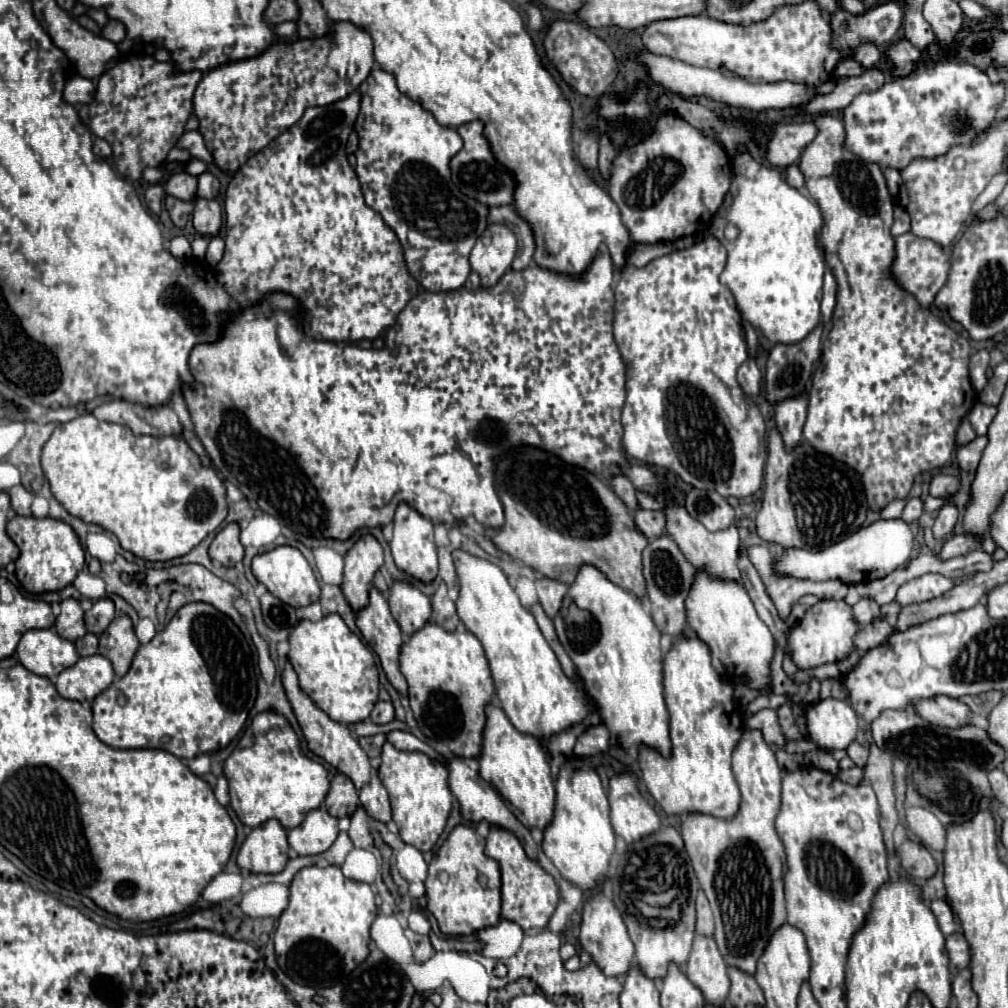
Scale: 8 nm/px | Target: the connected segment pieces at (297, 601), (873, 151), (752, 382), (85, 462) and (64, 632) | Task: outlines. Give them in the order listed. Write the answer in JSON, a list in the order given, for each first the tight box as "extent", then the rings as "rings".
[{"extent":[251,546,319,608],"rings":[[[277,546],[269,552],[263,552],[259,556],[253,558],[251,570],[255,574],[255,578],[267,586],[267,590],[277,596],[279,600],[285,600],[285,604],[293,606],[293,608],[303,608],[309,606],[313,602],[319,600],[319,584],[317,578],[311,570],[311,566],[307,564],[305,556],[293,548],[293,546]]]},{"extent":[843,60,1003,170],"rings":[[[943,60],[911,76],[901,76],[897,80],[893,78],[873,92],[857,94],[853,102],[843,110],[843,146],[865,162],[875,162],[881,168],[903,170],[915,158],[937,158],[947,154],[953,146],[971,146],[979,136],[991,130],[995,124],[995,110],[1001,106],[1003,98],[1003,82],[991,82],[989,76],[973,64]]]},{"extent":[737,358,763,396],"rings":[[[753,358],[747,360],[747,362],[739,368],[737,380],[739,380],[739,386],[743,388],[745,394],[757,396],[757,394],[761,392],[761,380],[763,380],[763,376],[761,376],[761,372],[759,372],[759,368],[757,368],[757,364],[755,364]]]},{"extent":[41,414,227,562],"rings":[[[81,414],[53,430],[43,446],[41,464],[53,496],[69,514],[87,524],[103,526],[119,538],[121,548],[151,562],[185,556],[209,532],[217,530],[227,516],[223,480],[217,476],[215,468],[203,466],[189,444],[177,436],[135,436],[131,428],[123,424],[99,422],[93,414]]]},{"extent":[55,598,87,642],"rings":[[[67,598],[61,602],[61,614],[57,616],[55,632],[73,642],[87,634],[83,622],[83,610],[75,598]]]}]

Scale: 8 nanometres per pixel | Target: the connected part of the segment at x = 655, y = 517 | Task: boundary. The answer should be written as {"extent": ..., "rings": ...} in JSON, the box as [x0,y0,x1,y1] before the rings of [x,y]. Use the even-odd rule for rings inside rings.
{"extent":[633,508,665,540],"rings":[[[637,508],[633,512],[633,520],[635,520],[635,526],[639,532],[643,532],[649,540],[665,534],[665,516],[657,510],[643,510],[643,508]]]}

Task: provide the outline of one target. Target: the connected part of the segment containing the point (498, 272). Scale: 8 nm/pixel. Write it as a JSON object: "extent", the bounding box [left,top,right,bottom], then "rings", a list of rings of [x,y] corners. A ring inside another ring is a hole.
{"extent":[469,224,517,288],"rings":[[[489,224],[477,238],[469,262],[481,276],[481,288],[491,288],[499,282],[505,270],[511,266],[517,250],[517,238],[503,224]]]}

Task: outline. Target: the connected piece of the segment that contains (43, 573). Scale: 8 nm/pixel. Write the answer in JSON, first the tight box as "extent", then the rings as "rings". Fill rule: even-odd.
{"extent":[7,516,85,594],"rings":[[[15,516],[7,524],[9,538],[19,546],[21,554],[15,560],[15,574],[21,586],[31,594],[55,592],[69,586],[85,564],[85,550],[79,542],[75,530],[55,518],[33,518],[33,516]]]}

